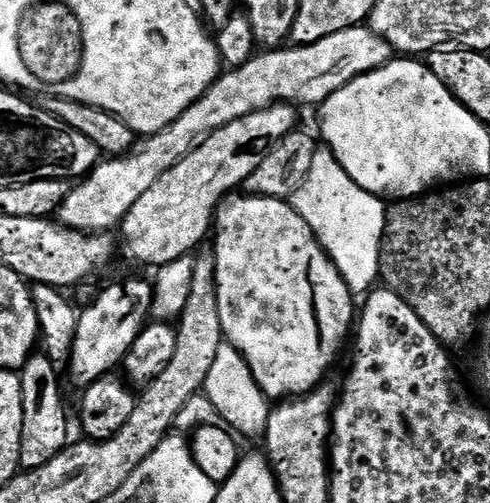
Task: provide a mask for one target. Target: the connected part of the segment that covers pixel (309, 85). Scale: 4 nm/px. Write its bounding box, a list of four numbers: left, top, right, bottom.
[57,25,392,232]

